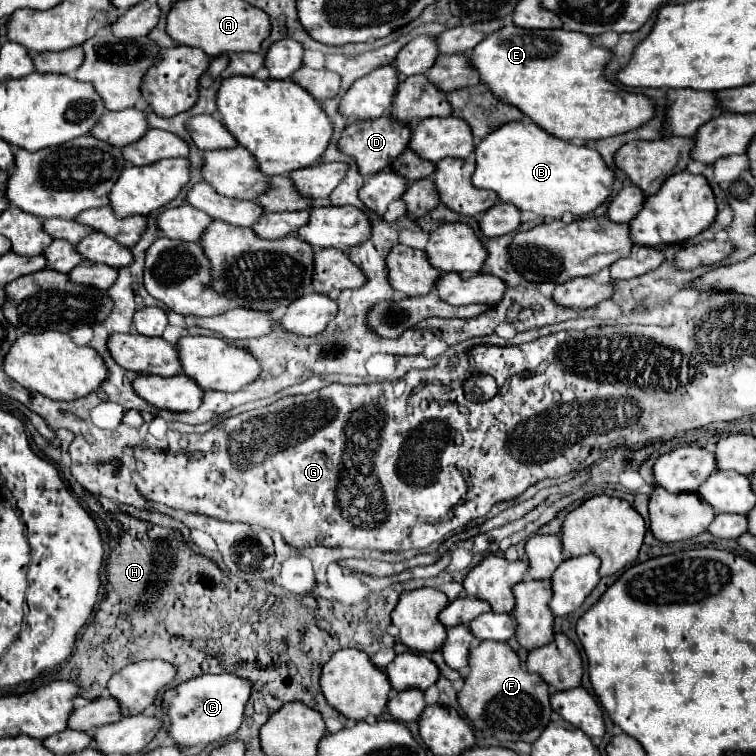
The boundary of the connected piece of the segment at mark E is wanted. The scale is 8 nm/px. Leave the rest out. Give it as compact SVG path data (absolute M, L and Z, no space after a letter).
M505 24L503 28L489 34L483 42L479 42L469 54L469 66L477 70L479 82L485 84L493 96L499 96L501 102L519 108L531 122L539 128L547 130L555 138L571 140L599 140L615 134L623 134L627 130L635 130L637 126L649 122L653 118L653 104L643 94L631 94L621 90L619 86L607 82L603 78L603 66L611 58L611 52L593 46L591 38L581 32L569 30L525 30L515 24Z

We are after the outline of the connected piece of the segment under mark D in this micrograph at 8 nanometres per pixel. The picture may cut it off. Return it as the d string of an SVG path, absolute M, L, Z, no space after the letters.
M381 116L375 120L347 124L347 128L343 130L337 142L337 148L355 160L361 176L371 176L385 170L391 164L391 160L397 158L407 148L409 138L411 138L411 130L407 126L401 126L399 122L391 122L389 116Z

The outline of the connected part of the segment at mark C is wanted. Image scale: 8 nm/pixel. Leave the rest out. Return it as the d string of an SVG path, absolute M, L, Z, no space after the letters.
M203 674L175 688L165 690L159 702L169 716L169 736L181 748L207 746L215 740L235 734L243 722L245 704L253 692L253 684L235 674Z

